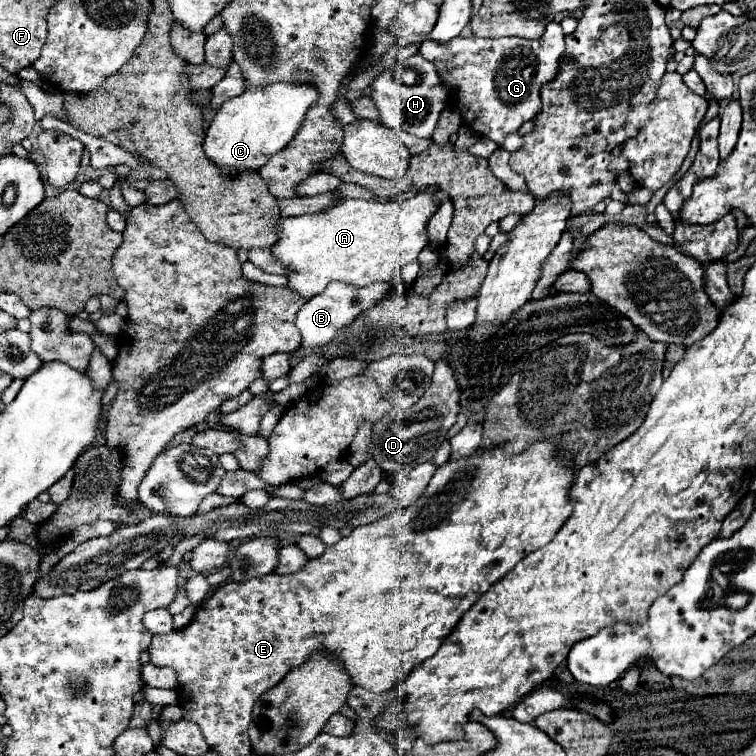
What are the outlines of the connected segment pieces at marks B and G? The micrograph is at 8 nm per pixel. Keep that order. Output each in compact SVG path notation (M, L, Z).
M342 282L328 284L328 288L322 294L310 298L296 314L296 328L302 334L302 348L326 346L340 330L350 326L352 320L364 310L366 310L366 286L354 288Z
M552 22L538 40L456 36L450 44L440 44L428 38L420 44L420 54L436 64L444 84L454 90L456 108L460 110L462 120L476 134L502 144L508 134L518 132L524 122L534 120L540 114L540 90L558 76L564 48L564 32L558 22Z

